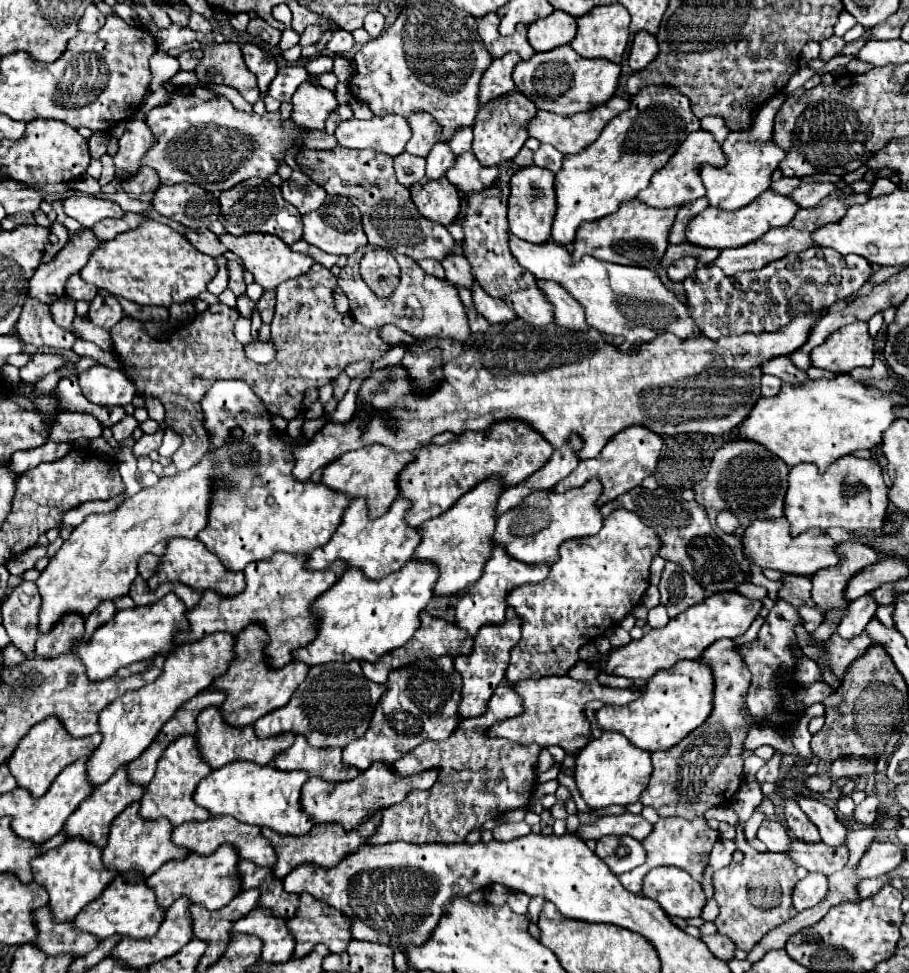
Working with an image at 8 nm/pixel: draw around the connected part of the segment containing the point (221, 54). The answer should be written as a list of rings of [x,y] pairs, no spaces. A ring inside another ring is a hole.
[[[210,43],[204,49],[204,59],[194,69],[202,83],[224,83],[242,93],[248,103],[260,99],[256,75],[246,67],[238,43]]]

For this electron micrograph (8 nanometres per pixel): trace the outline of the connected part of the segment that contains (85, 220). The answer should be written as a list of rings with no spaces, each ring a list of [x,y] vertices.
[[[68,197],[62,201],[64,213],[76,219],[82,227],[92,227],[104,217],[122,217],[124,211],[118,203],[98,197]]]

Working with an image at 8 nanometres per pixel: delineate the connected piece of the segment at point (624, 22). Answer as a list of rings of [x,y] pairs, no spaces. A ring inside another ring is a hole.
[[[620,3],[596,7],[578,19],[578,33],[572,39],[570,47],[582,57],[602,57],[602,59],[608,59],[608,61],[614,61],[616,65],[620,65],[622,55],[624,55],[626,45],[628,45],[628,39],[630,39],[628,25],[630,25],[628,13]]]

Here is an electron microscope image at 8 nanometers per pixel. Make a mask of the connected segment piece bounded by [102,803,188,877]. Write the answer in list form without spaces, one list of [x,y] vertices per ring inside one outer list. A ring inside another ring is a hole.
[[[138,803],[128,805],[110,825],[108,833],[108,843],[102,849],[102,863],[106,869],[116,871],[116,873],[128,873],[128,871],[140,871],[142,877],[152,875],[156,869],[160,869],[164,863],[172,859],[184,859],[188,855],[186,849],[180,849],[172,845],[170,833],[172,825],[162,819],[162,821],[144,821],[138,815]]]

